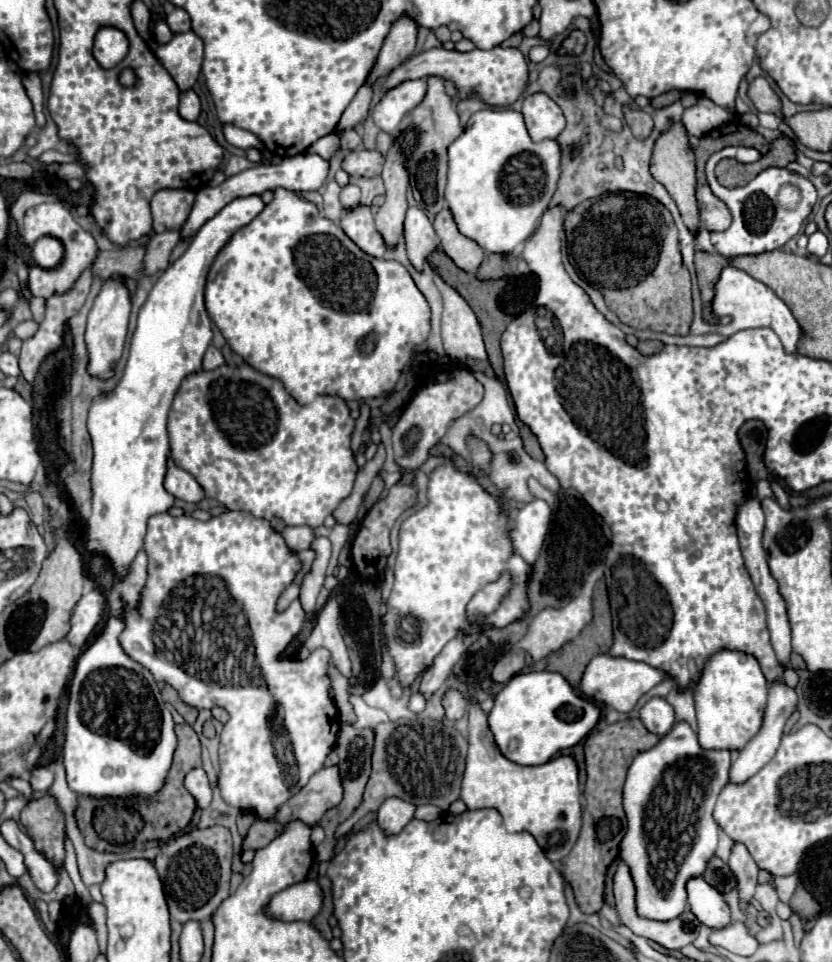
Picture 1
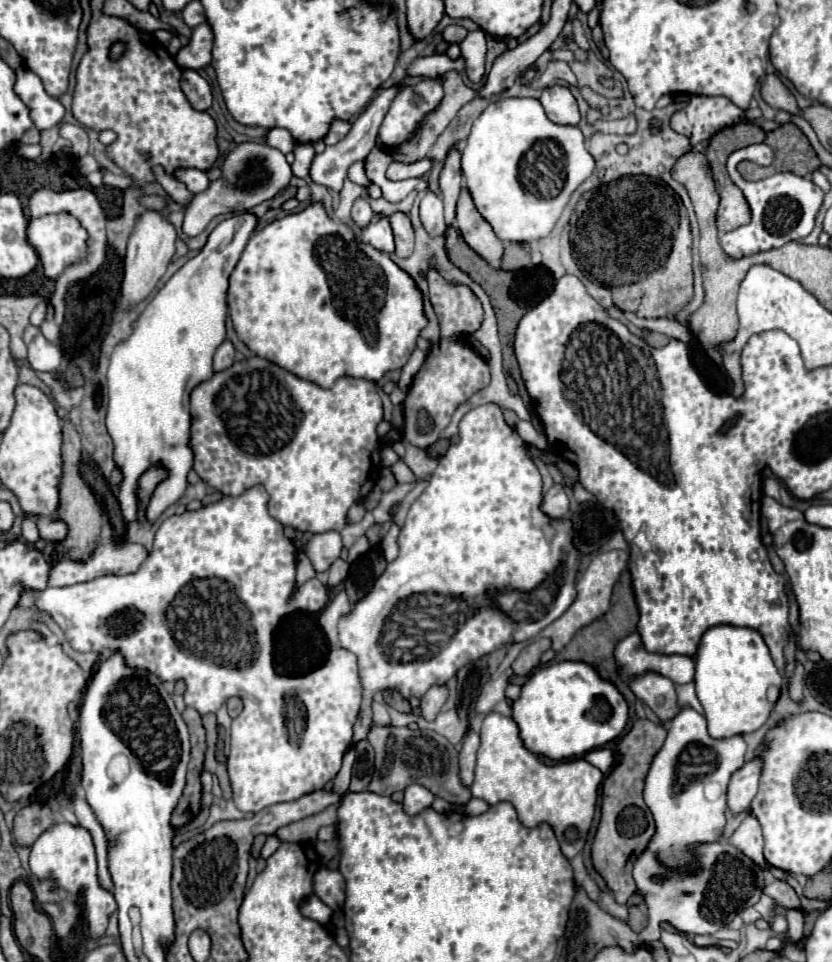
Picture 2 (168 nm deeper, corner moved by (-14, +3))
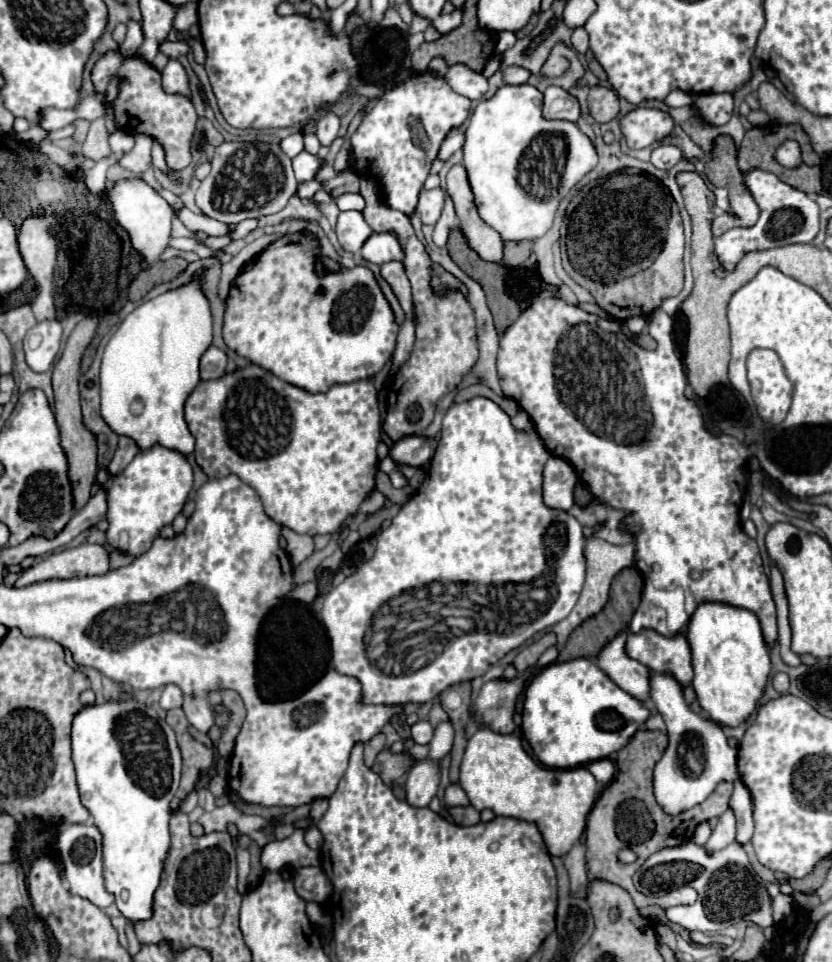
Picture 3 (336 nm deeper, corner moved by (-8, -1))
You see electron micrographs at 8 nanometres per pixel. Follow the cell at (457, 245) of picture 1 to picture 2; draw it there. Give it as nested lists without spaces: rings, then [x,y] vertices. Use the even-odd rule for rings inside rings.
[[[462,189],[460,193],[458,207],[456,207],[456,221],[468,247],[472,247],[482,259],[486,259],[492,267],[498,269],[502,253],[504,253],[504,245],[494,235],[488,221],[484,221],[482,215],[476,211],[468,189]]]

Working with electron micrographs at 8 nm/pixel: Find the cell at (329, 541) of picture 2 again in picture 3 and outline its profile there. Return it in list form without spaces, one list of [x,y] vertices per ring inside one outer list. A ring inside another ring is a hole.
[[[282,527],[282,535],[284,539],[288,541],[288,555],[290,555],[290,561],[292,565],[300,565],[304,559],[308,559],[312,553],[314,553],[314,541],[310,535],[300,535],[300,533],[294,533],[292,529],[288,527]]]

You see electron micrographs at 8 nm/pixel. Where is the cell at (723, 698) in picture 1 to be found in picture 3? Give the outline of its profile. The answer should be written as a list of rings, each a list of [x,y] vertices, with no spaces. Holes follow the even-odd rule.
[[[704,601],[690,615],[686,637],[692,649],[692,665],[694,665],[692,687],[696,691],[696,697],[702,709],[716,723],[730,725],[730,727],[744,723],[750,717],[750,713],[756,709],[756,701],[762,697],[768,675],[770,675],[770,653],[762,637],[758,617],[748,609],[740,609],[722,601]]]

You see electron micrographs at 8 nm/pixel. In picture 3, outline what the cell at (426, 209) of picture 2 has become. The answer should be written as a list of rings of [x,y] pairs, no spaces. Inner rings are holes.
[[[440,187],[420,193],[416,213],[420,215],[424,225],[434,225],[438,221],[440,213],[442,213],[442,207],[444,207],[444,199],[446,199],[446,191],[440,189]]]

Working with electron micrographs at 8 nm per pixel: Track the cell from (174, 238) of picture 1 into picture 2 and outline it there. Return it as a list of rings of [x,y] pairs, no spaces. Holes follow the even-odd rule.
[[[240,143],[224,159],[222,171],[224,171],[224,175],[218,181],[212,181],[206,191],[194,195],[190,207],[186,209],[186,215],[184,215],[184,223],[182,223],[184,235],[188,235],[188,237],[200,235],[208,227],[208,223],[220,213],[250,211],[258,203],[272,199],[292,179],[292,169],[286,163],[286,157],[278,149],[274,149],[266,143]]]

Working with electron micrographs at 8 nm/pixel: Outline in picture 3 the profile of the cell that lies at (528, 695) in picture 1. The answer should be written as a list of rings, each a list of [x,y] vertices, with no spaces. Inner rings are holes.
[[[578,657],[548,665],[530,681],[524,693],[522,733],[542,765],[574,769],[618,753],[648,717],[650,709],[622,691],[594,659]]]

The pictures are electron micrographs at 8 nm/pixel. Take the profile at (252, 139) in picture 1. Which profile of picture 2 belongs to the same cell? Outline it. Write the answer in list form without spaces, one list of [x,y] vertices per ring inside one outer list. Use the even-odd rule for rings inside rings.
[[[274,127],[274,129],[270,129],[270,131],[266,133],[266,143],[268,143],[270,147],[282,151],[282,153],[292,151],[294,145],[296,145],[294,139],[292,139],[292,135],[290,135],[286,129],[278,129],[278,127]]]

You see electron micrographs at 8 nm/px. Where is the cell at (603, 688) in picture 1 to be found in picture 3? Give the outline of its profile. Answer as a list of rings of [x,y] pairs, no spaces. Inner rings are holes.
[[[642,629],[640,633],[630,633],[626,641],[626,653],[646,665],[652,671],[670,671],[684,687],[684,697],[690,703],[696,701],[692,691],[692,657],[688,641],[682,633],[674,637],[664,637],[654,629]]]

